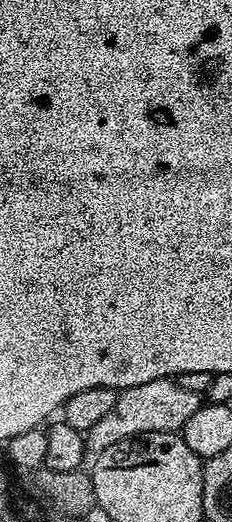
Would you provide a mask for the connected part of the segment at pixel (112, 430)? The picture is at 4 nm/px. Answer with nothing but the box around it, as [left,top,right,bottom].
[86,378,200,452]

